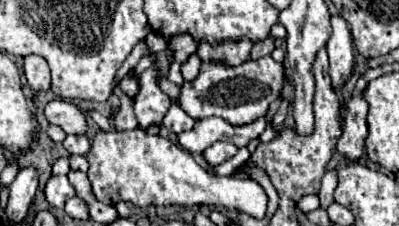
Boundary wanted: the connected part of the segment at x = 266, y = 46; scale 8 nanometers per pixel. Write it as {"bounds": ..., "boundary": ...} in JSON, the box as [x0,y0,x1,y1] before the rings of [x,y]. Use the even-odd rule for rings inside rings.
{"bounds":[252,37,274,59],"boundary":[[[266,37],[264,41],[256,41],[254,47],[252,47],[252,59],[258,59],[258,57],[264,57],[264,55],[270,55],[274,49],[274,39],[272,37]]]}

